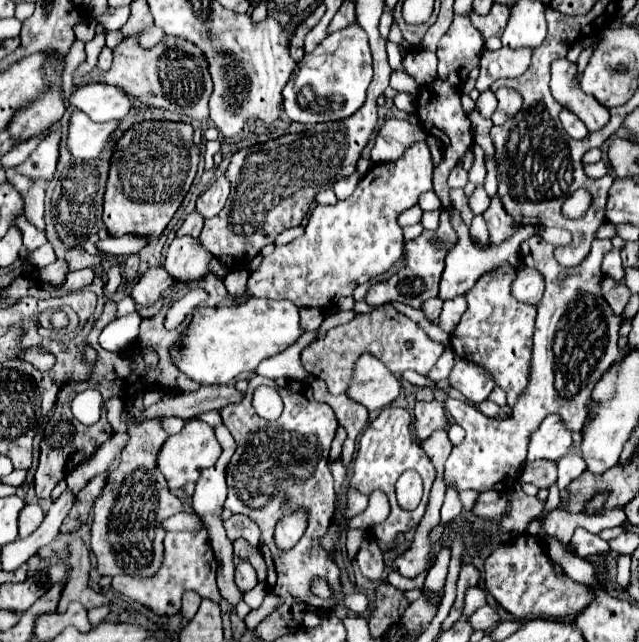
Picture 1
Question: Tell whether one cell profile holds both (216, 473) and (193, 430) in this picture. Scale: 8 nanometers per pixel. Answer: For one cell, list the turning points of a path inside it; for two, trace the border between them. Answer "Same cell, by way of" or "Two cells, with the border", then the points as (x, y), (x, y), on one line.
Two cells, with the border (195, 482), (200, 478), (202, 471), (212, 467), (222, 454), (222, 446), (218, 443), (215, 436), (215, 428)

